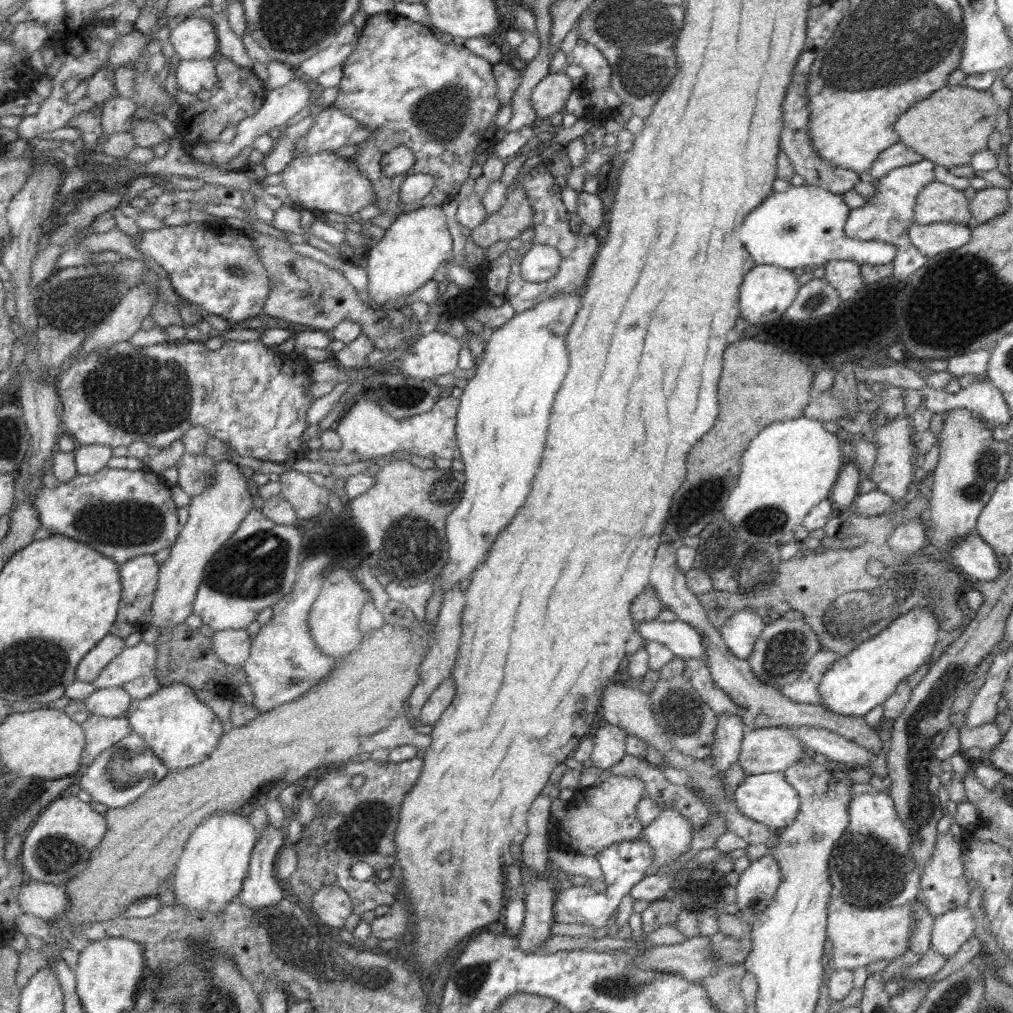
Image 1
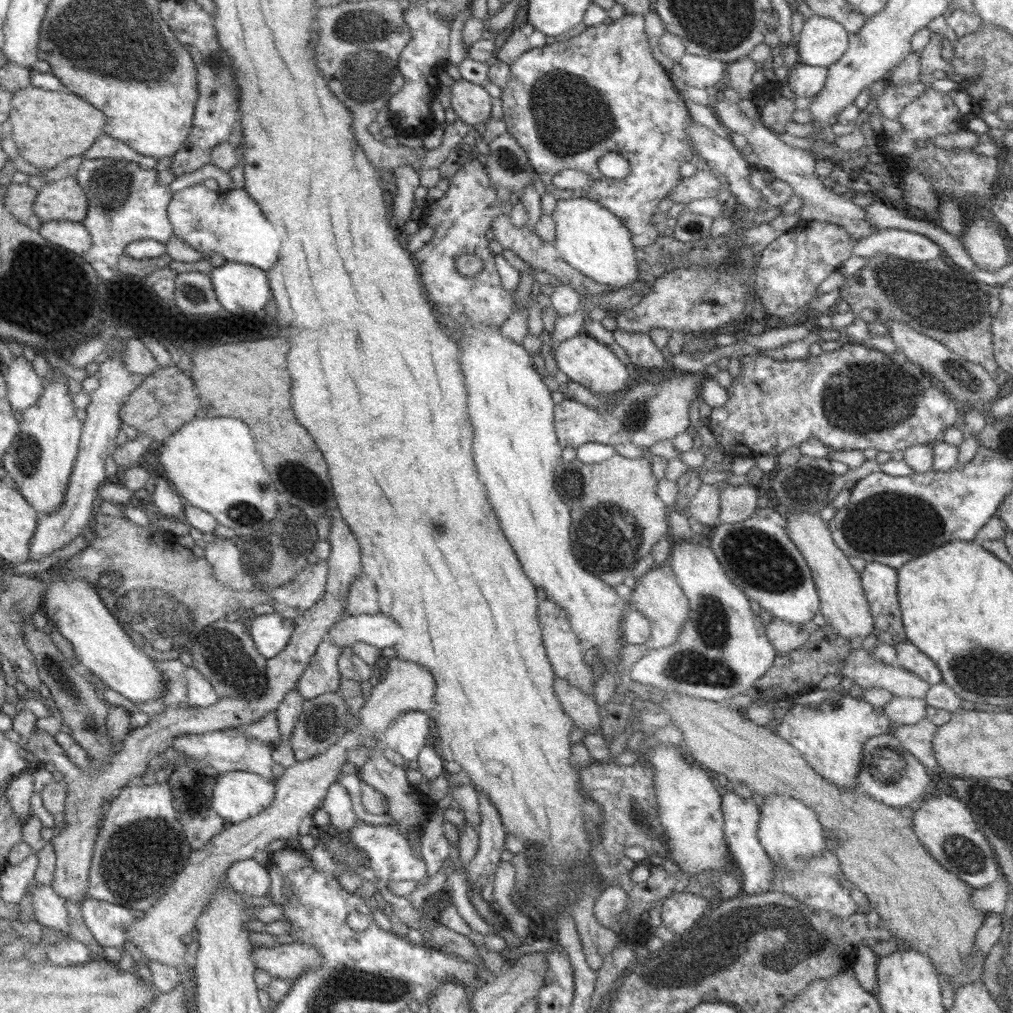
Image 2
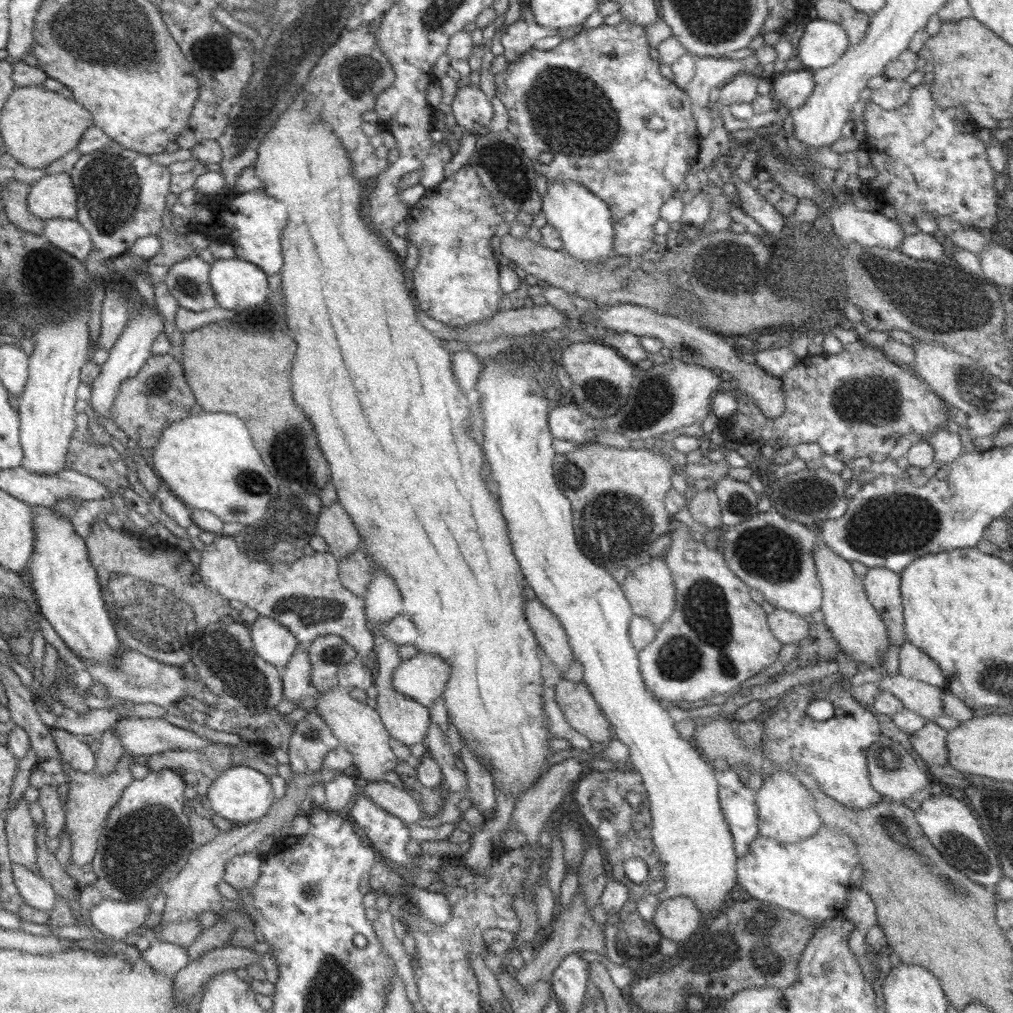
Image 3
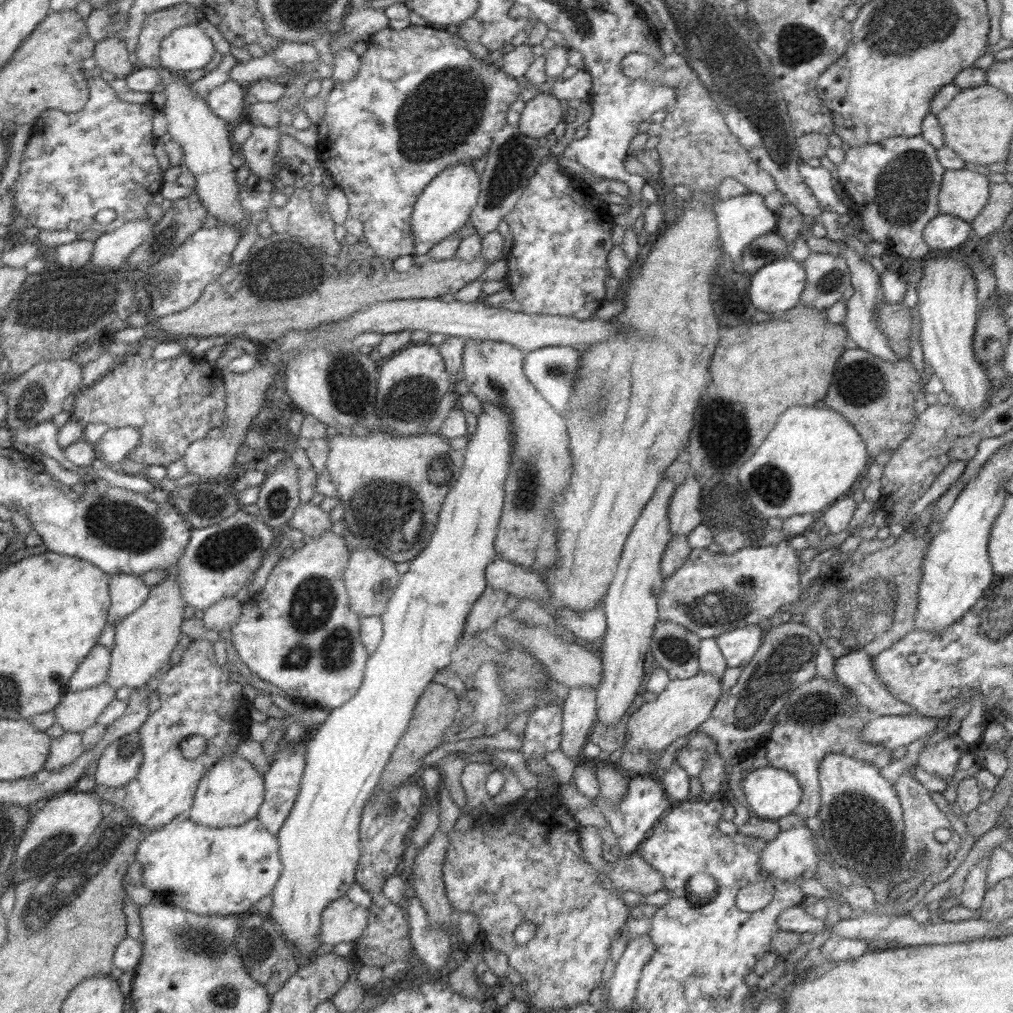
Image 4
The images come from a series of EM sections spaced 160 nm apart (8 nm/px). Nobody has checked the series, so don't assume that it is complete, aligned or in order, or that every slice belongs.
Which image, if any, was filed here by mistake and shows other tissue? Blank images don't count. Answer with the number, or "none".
none

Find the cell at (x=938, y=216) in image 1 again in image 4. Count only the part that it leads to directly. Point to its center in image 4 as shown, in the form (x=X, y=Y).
(x=962, y=194)

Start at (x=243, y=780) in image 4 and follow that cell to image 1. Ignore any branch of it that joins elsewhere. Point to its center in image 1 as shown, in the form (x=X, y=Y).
(x=211, y=875)

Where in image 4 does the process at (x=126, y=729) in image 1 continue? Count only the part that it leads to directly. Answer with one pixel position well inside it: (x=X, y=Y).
(x=66, y=751)

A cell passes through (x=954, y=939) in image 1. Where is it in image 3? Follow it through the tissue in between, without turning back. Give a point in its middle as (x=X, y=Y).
(x=35, y=892)

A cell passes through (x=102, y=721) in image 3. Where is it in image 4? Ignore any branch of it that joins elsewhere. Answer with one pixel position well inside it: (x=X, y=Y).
(x=853, y=671)

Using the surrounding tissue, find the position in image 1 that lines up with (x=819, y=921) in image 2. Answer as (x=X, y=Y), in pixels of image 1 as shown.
(x=193, y=921)

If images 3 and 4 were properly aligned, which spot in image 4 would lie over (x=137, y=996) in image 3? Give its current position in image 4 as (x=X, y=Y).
(x=875, y=996)

